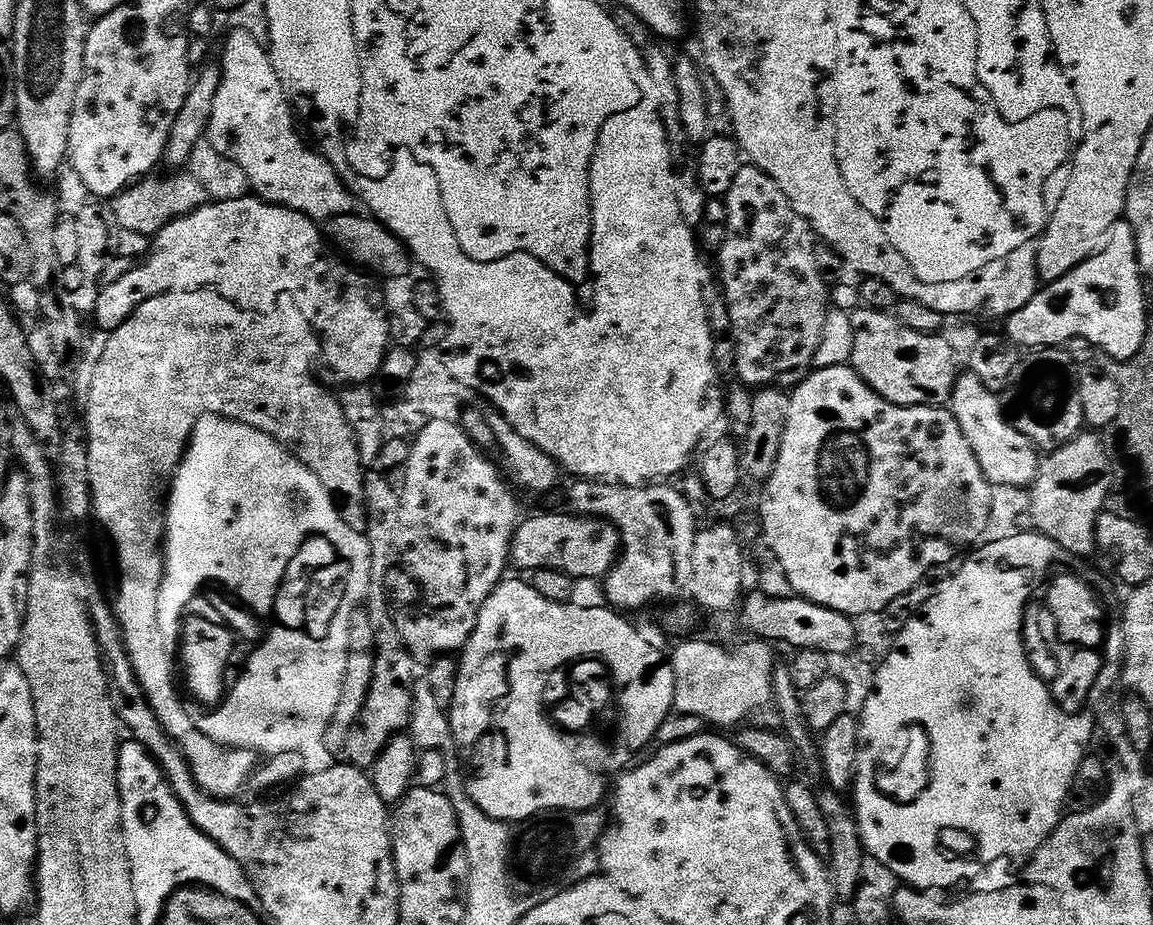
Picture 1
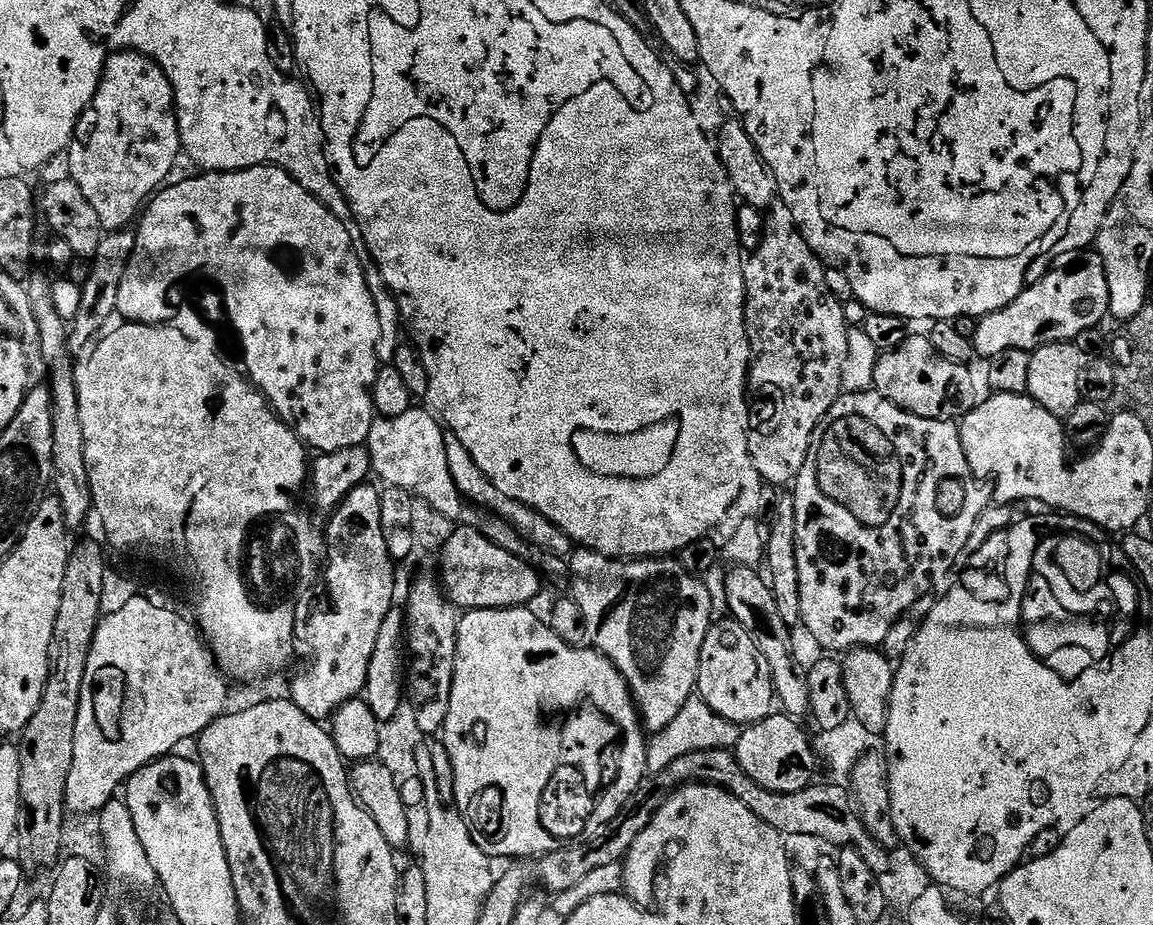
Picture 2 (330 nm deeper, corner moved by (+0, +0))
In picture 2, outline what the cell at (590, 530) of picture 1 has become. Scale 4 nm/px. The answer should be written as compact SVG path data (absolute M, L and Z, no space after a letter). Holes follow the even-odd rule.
M456 526L441 548L438 576L445 597L457 609L519 608L531 605L540 592L542 579L537 569L525 557L510 554L490 542L477 528Z

